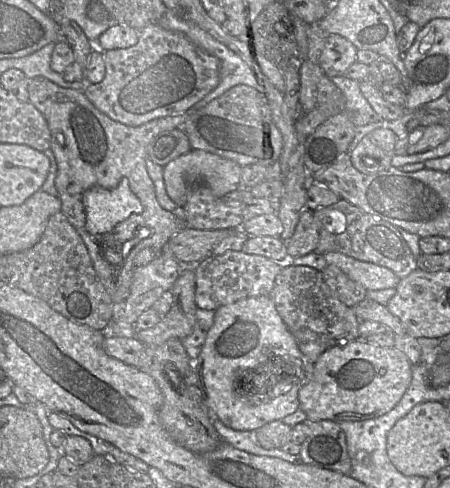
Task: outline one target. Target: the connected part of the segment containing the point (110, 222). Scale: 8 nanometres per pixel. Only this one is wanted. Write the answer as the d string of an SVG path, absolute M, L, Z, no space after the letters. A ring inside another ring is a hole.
M123 178L114 189L93 187L83 195L86 214L85 229L93 236L102 236L132 214L140 214L143 206Z

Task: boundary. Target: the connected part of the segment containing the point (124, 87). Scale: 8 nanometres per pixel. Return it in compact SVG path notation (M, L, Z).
M150 24L140 30L138 42L127 48L103 52L105 77L99 83L86 84L83 92L88 100L112 120L128 126L140 126L151 120L189 111L211 92L220 81L220 60L191 42L181 33Z

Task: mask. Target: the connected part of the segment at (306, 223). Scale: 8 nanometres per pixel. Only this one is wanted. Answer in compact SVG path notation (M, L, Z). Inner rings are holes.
M304 209L300 213L297 226L294 229L292 236L283 241L285 243L288 259L316 252L319 234L311 210Z

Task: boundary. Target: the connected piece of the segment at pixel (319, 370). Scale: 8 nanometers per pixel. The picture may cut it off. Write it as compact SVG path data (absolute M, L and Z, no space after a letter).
M365 340L332 346L313 364L311 378L298 392L299 409L311 421L362 421L380 417L401 400L412 380L413 365L394 347L380 347Z

